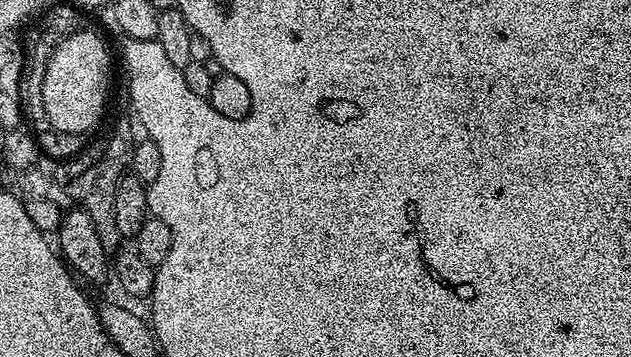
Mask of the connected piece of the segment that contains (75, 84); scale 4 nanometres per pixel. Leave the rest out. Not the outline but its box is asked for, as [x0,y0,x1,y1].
[38,28,112,135]

